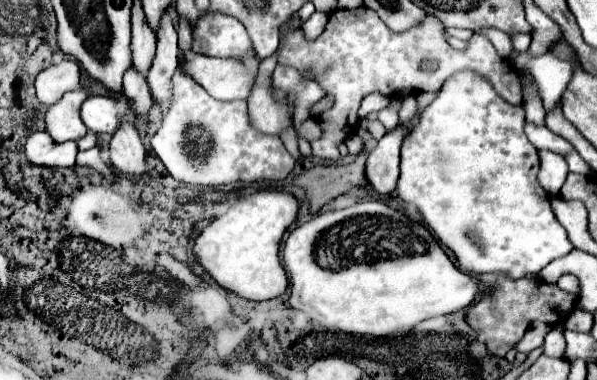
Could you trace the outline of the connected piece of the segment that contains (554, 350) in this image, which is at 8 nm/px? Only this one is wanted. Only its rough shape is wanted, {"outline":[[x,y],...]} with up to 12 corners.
{"outline":[[559,329],[545,337],[543,351],[549,357],[563,357],[565,339]]}

